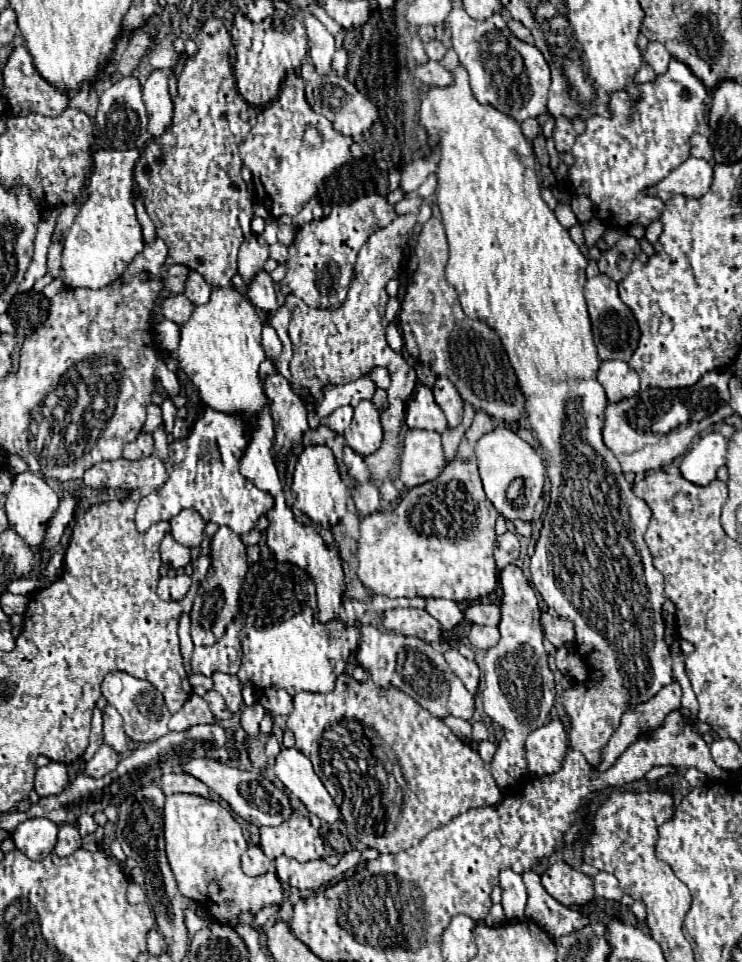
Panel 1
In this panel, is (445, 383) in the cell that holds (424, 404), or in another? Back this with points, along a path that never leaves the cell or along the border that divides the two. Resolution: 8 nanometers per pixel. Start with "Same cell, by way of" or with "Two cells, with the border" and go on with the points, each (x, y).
Two cells, with the border (431, 384), (435, 402), (437, 402), (437, 404), (441, 407), (441, 410), (443, 410), (443, 412), (445, 413), (448, 422), (448, 429)

